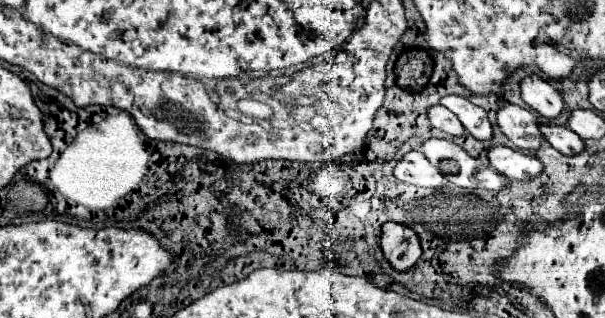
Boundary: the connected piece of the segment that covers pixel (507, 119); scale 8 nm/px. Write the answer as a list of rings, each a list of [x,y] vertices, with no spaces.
[[[505,104],[497,110],[497,126],[521,150],[533,152],[543,140],[537,118],[529,110],[515,104]]]

